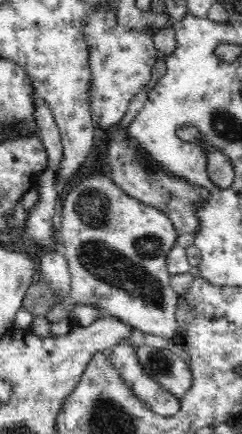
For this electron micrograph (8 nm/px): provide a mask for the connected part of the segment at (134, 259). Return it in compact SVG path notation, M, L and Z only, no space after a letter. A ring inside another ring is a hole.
M89 173L70 186L64 200L60 248L66 259L71 276L71 292L68 301L60 307L54 306L46 315L48 322L60 322L68 318L76 304L94 306L99 312L108 312L112 317L142 330L172 340L178 336L176 318L179 294L170 284L171 274L167 269L167 256L178 240L178 232L167 214L152 206L136 201L125 194L109 174Z

